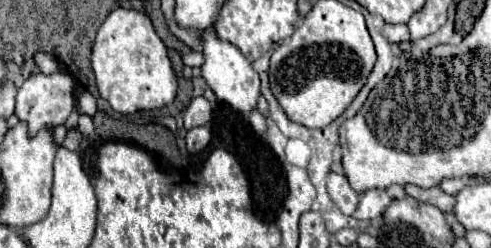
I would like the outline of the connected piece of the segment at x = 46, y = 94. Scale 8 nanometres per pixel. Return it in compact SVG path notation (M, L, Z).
M32 73L24 85L18 89L16 95L16 115L18 119L24 119L28 123L28 133L36 135L42 127L52 127L52 125L64 125L68 115L74 109L72 101L72 91L74 91L74 79L66 73Z

